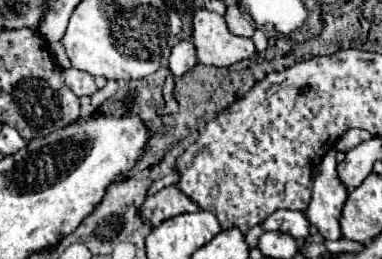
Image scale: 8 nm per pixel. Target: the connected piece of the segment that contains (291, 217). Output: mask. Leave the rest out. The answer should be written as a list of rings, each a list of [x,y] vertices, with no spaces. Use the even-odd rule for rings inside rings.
[[[276,210],[264,220],[264,230],[280,230],[302,242],[310,234],[310,222],[304,212],[298,210]]]

